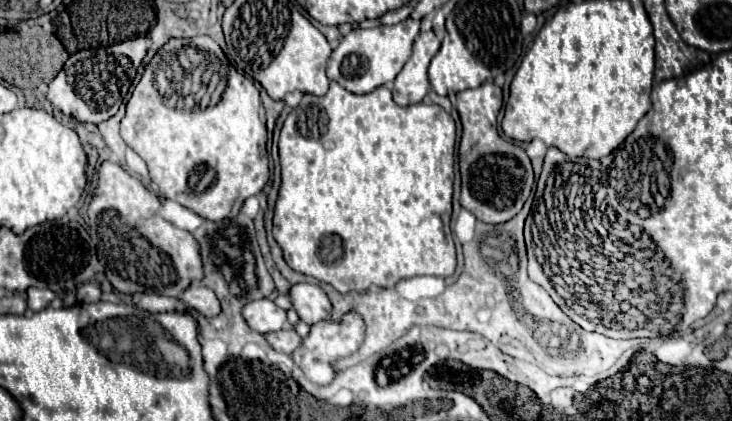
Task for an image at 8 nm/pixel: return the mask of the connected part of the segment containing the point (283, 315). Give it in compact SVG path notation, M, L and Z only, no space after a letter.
M271 299L251 301L243 309L243 317L249 323L249 327L257 333L273 333L281 331L287 323L287 311L277 307Z

